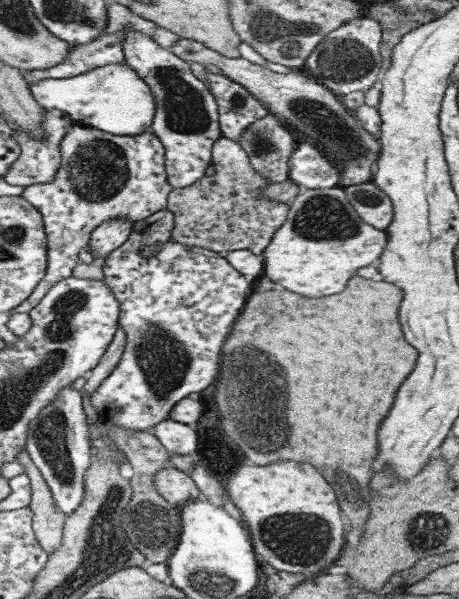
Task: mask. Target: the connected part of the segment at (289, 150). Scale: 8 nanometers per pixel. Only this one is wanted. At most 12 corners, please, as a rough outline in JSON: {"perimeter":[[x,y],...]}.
{"perimeter":[[268,111],[239,145],[270,184],[288,179],[298,147],[284,120]]}

